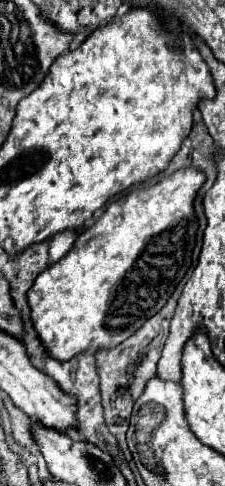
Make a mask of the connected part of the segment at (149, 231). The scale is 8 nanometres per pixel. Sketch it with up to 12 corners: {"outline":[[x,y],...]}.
{"outline":[[201,170],[121,196],[27,292],[51,358],[115,348],[191,266]]}

